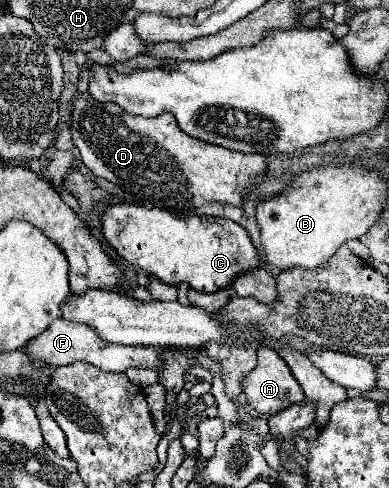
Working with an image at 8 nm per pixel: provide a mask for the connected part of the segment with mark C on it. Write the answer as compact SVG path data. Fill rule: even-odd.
M116 204L110 206L104 216L102 216L102 226L104 226L104 236L112 244L112 248L128 260L130 264L146 270L154 278L166 282L166 284L180 284L188 282L190 288L198 292L218 292L228 288L242 272L254 270L264 266L264 260L258 256L258 250L254 248L248 232L226 218L212 218L212 216L188 216L188 218L178 218L168 210L162 208L144 208L144 206L134 206L134 204Z

